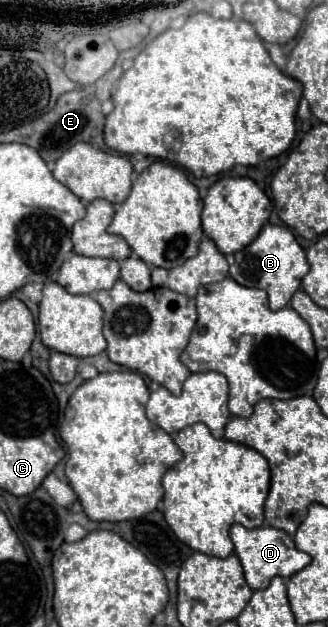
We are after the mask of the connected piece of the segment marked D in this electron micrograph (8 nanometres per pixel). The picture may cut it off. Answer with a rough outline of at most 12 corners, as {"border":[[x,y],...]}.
{"border":[[230,528],[246,582],[262,590],[310,564],[278,528]]}

